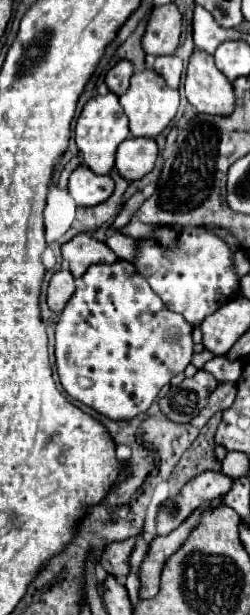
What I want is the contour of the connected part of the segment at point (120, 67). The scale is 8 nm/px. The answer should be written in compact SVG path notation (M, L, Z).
M123 58L123 60L119 60L119 62L107 72L105 82L107 82L107 86L109 86L111 92L115 92L117 96L121 96L121 94L129 88L131 76L133 76L133 64L131 64L127 58Z

